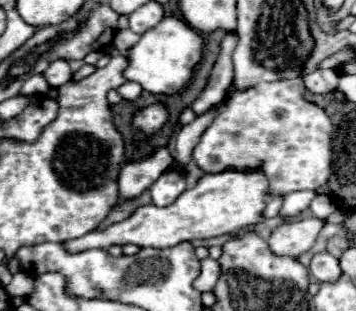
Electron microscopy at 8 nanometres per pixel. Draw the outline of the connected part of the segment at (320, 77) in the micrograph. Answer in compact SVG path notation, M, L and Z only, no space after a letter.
M317 69L313 73L303 75L303 83L311 93L329 93L337 89L339 73L335 69Z

